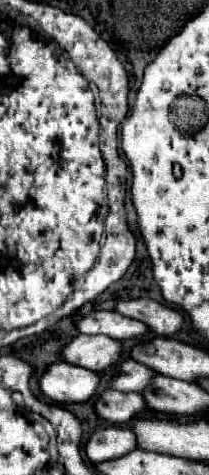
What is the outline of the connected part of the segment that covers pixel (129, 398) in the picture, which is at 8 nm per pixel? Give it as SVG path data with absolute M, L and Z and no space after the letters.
M115 389L103 391L95 403L97 415L109 423L115 423L115 425L129 423L127 419L133 421L147 409L149 407L141 393L119 393Z

